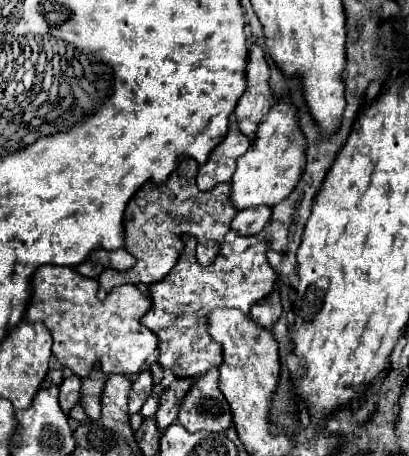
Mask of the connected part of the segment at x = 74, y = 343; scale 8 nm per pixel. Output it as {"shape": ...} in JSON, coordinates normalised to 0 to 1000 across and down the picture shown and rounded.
{"shape":[[[103,581],[83,599],[78,629],[83,629],[83,647],[78,647],[78,660],[73,660],[68,682],[64,682],[64,704],[73,704],[73,708],[98,704],[122,721],[127,743],[132,743],[127,774],[137,779],[137,787],[152,800],[171,805],[181,814],[181,822],[215,827],[215,818],[230,809],[235,796],[244,796],[254,818],[333,822],[347,809],[347,800],[381,774],[391,743],[362,717],[352,717],[342,708],[347,691],[372,673],[372,656],[362,647],[352,647],[333,625],[303,621],[303,629],[279,634],[254,660],[244,660],[235,651],[235,638],[240,638],[240,616],[235,612],[200,607],[176,586]]]}

